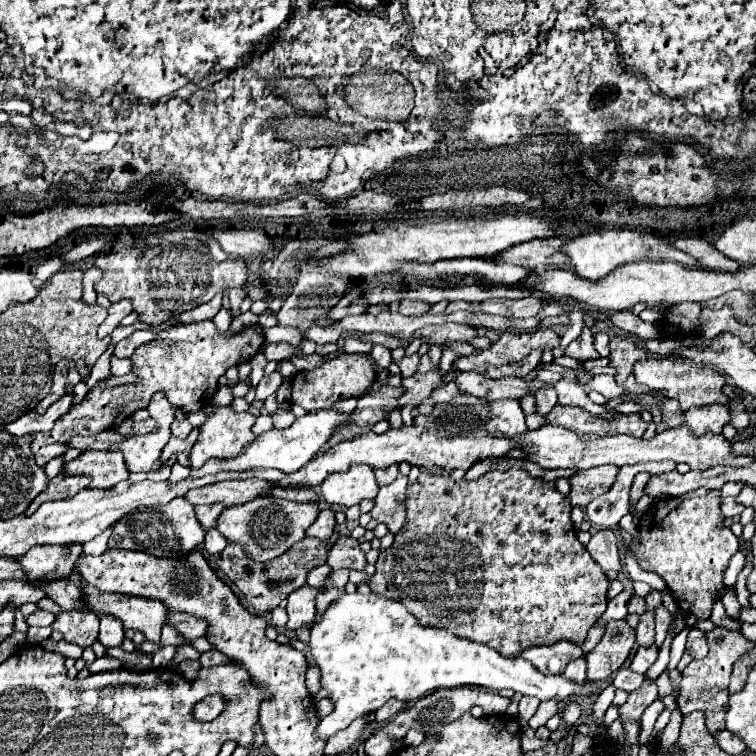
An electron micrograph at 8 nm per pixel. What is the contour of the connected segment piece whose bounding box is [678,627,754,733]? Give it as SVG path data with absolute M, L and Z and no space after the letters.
M716 627L706 635L710 651L704 659L692 661L682 671L682 685L680 685L680 711L682 715L702 709L706 713L706 727L710 733L716 729L724 729L724 711L728 707L728 683L732 675L732 665L748 651L754 649L754 643L748 641L740 631L730 631L726 627Z

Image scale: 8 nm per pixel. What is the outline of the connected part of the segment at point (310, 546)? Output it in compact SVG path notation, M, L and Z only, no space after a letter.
M306 537L300 543L292 545L284 555L280 555L272 561L266 561L266 563L256 563L242 553L240 545L228 543L226 549L218 555L216 565L220 571L224 571L238 585L238 589L242 591L242 595L246 597L250 607L254 607L258 613L266 613L266 611L272 611L274 607L278 607L278 603L282 599L286 599L288 593L302 587L306 583L306 573L312 567L326 563L328 549L330 549L330 545L326 541Z

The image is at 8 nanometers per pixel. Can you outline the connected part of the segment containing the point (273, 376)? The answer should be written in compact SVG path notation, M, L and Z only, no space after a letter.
M274 371L274 373L270 373L270 375L264 375L262 381L260 381L258 387L256 387L256 399L264 401L268 395L276 393L276 389L280 387L280 383L282 383L282 375L280 375L278 371Z

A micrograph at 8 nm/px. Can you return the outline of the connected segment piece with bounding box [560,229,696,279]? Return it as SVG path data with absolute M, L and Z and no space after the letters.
M600 229L600 231L592 231L574 239L568 239L564 243L564 247L560 249L562 255L568 257L570 265L574 267L574 271L584 277L584 279L600 279L604 275L608 275L610 271L614 271L618 265L624 263L632 263L632 261L676 261L684 267L694 267L696 261L678 251L672 249L668 245L666 239L654 235L654 233L646 233L646 231L636 231L636 229Z

